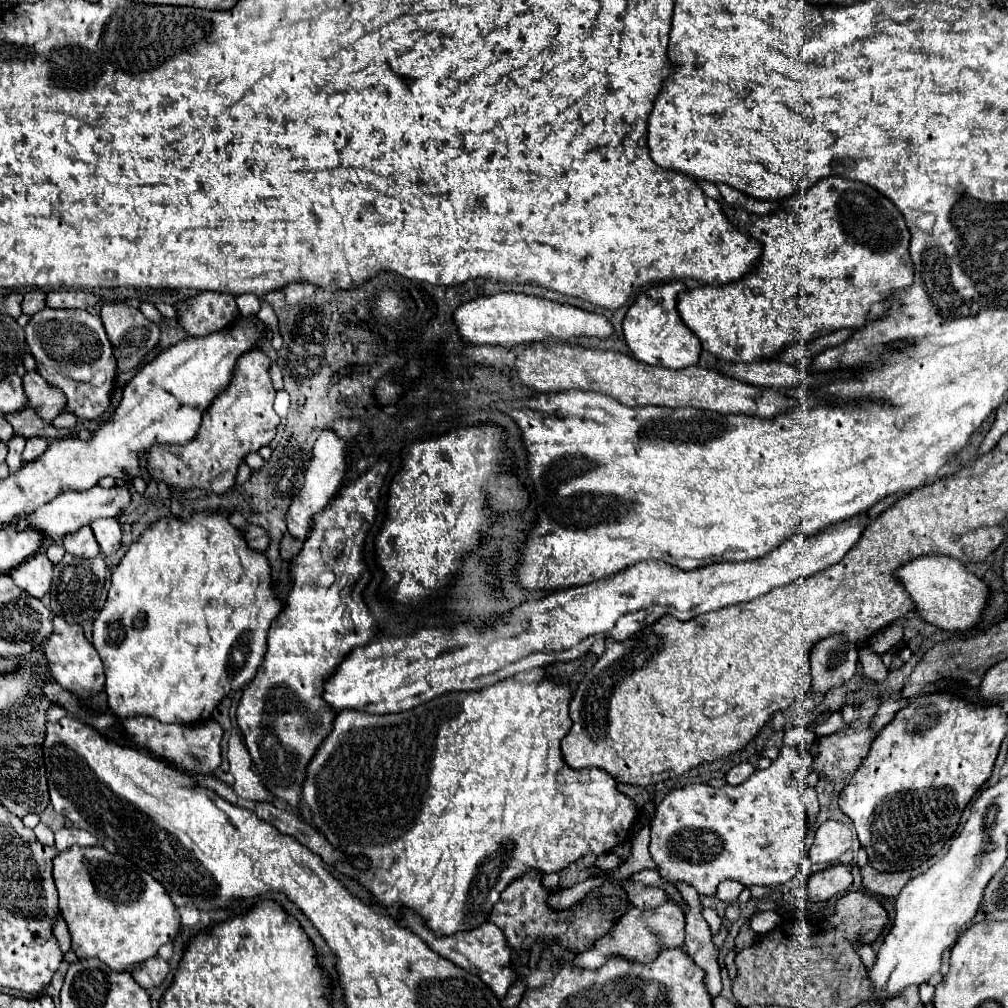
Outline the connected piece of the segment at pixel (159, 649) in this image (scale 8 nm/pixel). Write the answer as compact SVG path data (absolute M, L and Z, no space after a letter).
M194 513L188 521L176 519L176 517L168 517L168 519L160 519L156 523L152 523L138 541L134 541L126 555L122 557L122 561L118 563L118 567L112 573L112 587L108 591L108 599L100 611L100 615L94 621L94 631L92 631L92 645L98 651L102 663L104 663L104 673L106 673L106 697L108 697L108 707L110 711L120 717L120 719L128 719L128 717L138 717L138 715L148 715L154 717L162 723L200 723L200 721L208 721L208 717L212 715L212 711L216 709L216 705L230 693L238 691L240 687L248 685L254 679L254 673L258 671L262 657L266 653L266 635L268 635L268 627L270 623L278 617L282 609L282 601L276 597L274 587L272 587L272 579L270 579L270 565L268 559L264 557L264 553L260 551L252 551L244 537L242 531L232 527L228 523L228 515L226 513Z

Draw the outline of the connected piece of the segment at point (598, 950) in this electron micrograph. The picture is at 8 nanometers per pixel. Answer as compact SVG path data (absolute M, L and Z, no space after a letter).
M666 899L658 909L642 909L636 911L636 907L630 907L620 921L610 929L610 933L606 937L600 937L588 951L580 953L576 957L576 965L584 967L584 969L598 969L608 957L612 957L614 953L620 957L626 957L630 961L638 961L638 963L646 963L652 961L660 947L682 947L684 943L684 925L686 925L686 917L682 913L682 909L678 907L678 903L674 899Z

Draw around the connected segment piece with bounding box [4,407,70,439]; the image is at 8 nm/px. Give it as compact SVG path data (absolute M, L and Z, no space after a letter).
M20 409L20 411L14 411L14 413L8 413L4 415L6 421L10 421L12 429L16 435L22 435L26 439L30 437L44 437L44 439L60 439L60 437L66 437L70 431L68 429L56 429L52 427L50 423L42 421L32 409Z

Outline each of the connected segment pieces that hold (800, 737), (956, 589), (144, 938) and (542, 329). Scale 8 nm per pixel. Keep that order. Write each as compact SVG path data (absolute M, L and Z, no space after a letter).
M801 726L792 727L784 731L783 742L786 746L808 750L816 736Z
M922 555L912 559L900 565L894 577L908 591L922 621L952 633L972 629L978 623L988 599L988 587L974 573L970 573L962 561L948 555Z
M72 847L62 851L54 859L54 881L60 893L60 911L68 923L72 935L72 951L80 959L96 957L104 961L110 969L128 971L142 965L142 961L156 957L160 945L174 941L180 931L180 915L170 901L162 885L144 869L138 869L132 861L122 855L112 855L104 847Z
M496 293L488 297L472 299L454 311L454 325L462 341L470 345L504 345L512 347L524 341L572 341L576 337L598 337L606 339L614 333L612 323L598 313L578 309L574 305L554 303L544 297L524 293Z

